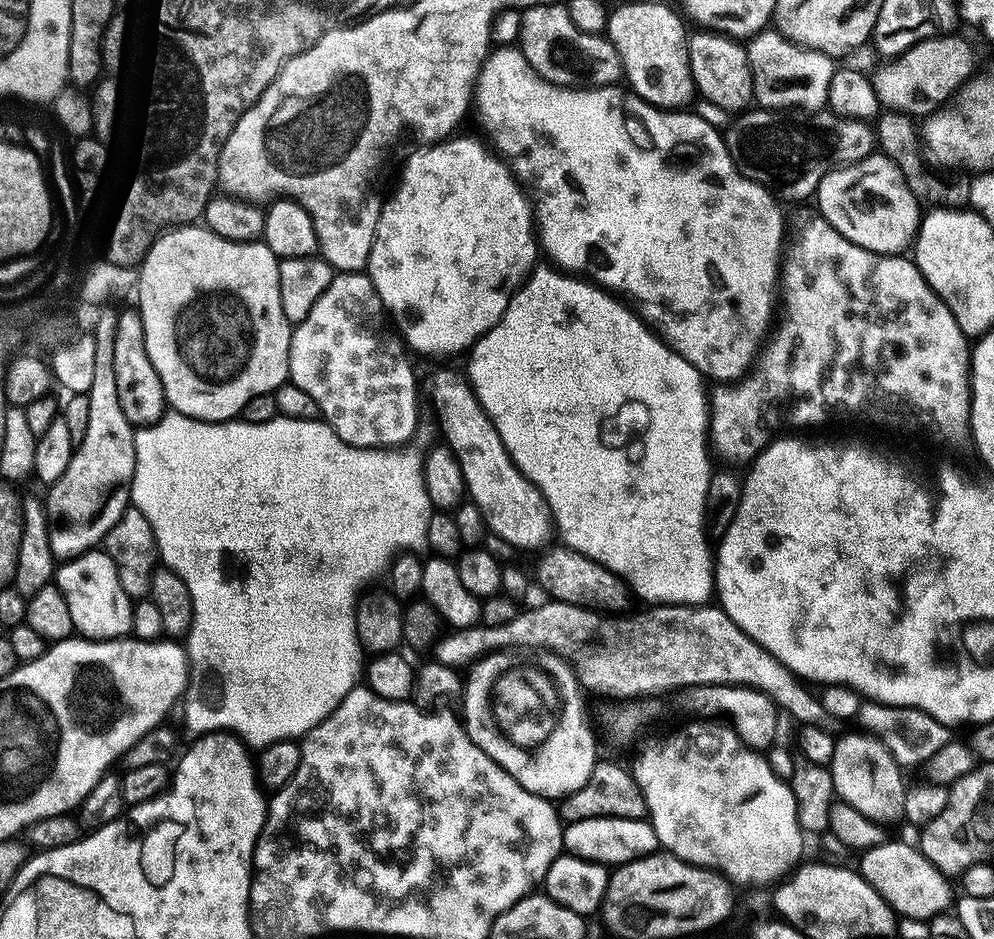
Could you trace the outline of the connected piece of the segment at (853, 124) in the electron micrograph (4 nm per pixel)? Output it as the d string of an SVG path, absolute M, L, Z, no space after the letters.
M753 107L739 113L733 119L736 121L727 125L723 137L736 169L785 201L809 199L828 171L837 165L857 164L873 155L877 147L873 125L863 120L837 119L836 132L826 129L823 140L814 129L791 124L780 116L779 111Z

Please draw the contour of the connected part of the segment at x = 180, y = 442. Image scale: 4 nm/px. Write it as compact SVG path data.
M169 411L158 423L140 426L135 429L134 454L136 455L136 469L132 479L131 503L142 514L146 514L146 522L150 522L150 530L154 530L156 539L156 551L158 560L165 568L169 568L182 582L186 582L186 590L190 590L190 598L194 606L194 618L186 637L186 651L188 653L188 690L182 697L182 708L184 704L184 720L192 734L203 734L206 732L230 732L240 737L249 749L259 750L270 746L274 742L283 740L296 740L303 738L314 726L318 726L328 717L332 711L340 705L342 698L350 694L352 688L357 687L362 680L362 669L366 664L366 656L362 651L362 645L356 633L356 606L360 602L362 593L369 587L371 580L376 580L385 575L391 569L393 561L401 554L420 554L428 548L426 538L426 526L430 526L430 518L434 511L426 482L424 481L424 456L416 453L412 446L397 446L394 448L359 448L350 446L338 438L338 434L323 419L295 420L289 416L277 415L276 419L261 424L247 424L242 418L225 420L222 424L211 424L205 420L195 420L181 412Z

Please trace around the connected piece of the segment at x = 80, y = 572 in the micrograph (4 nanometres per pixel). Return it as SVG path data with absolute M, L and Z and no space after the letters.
M103 550L83 552L73 560L63 561L54 573L54 583L66 598L70 618L74 618L74 629L81 637L90 640L118 640L132 631L133 597L122 590L118 582L118 570Z

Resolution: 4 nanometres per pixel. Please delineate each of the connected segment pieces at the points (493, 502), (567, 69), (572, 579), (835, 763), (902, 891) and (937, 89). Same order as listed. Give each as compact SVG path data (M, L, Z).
M440 372L433 378L432 384L434 386L432 398L436 401L444 430L443 443L451 448L452 453L458 458L464 475L467 499L478 506L482 518L488 523L489 533L504 539L515 550L540 547L543 549L545 547L543 544L554 536L552 511L548 509L548 503L543 494L525 478L510 458L494 422L490 422L486 410L472 393L472 385L461 373L459 376L456 372Z
M542 2L538 6L523 9L520 17L522 26L518 47L542 78L565 86L587 81L594 88L606 88L621 79L620 59L607 35L591 36L578 30L578 26L570 22L570 14L563 3Z
M567 546L559 547L553 552L545 551L545 556L536 568L540 584L549 592L552 600L564 600L567 604L594 608L605 614L620 614L627 609L624 607L628 604L628 598L630 599L630 589L621 576L606 570L606 566L573 552Z
M855 731L841 735L834 746L830 771L836 796L843 803L854 806L858 814L866 814L866 818L870 818L875 824L891 826L901 823L904 820L908 793L906 783L904 784L905 773L902 771L902 765L892 757L890 750L886 750L886 746L882 746L882 742L863 731Z
M885 839L873 848L863 849L858 865L860 876L881 896L897 917L905 920L929 921L949 911L953 903L949 877L945 876L920 853L919 847L900 840Z
M956 35L931 36L929 40L920 40L910 46L900 56L885 59L884 65L870 76L881 105L893 112L905 112L913 118L927 118L937 108L947 105L977 67L971 46Z

